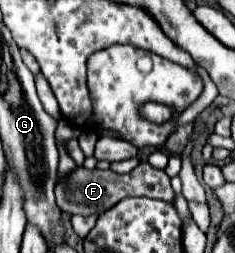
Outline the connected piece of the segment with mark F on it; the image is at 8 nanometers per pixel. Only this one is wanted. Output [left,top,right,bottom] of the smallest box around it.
[55,162,175,216]

